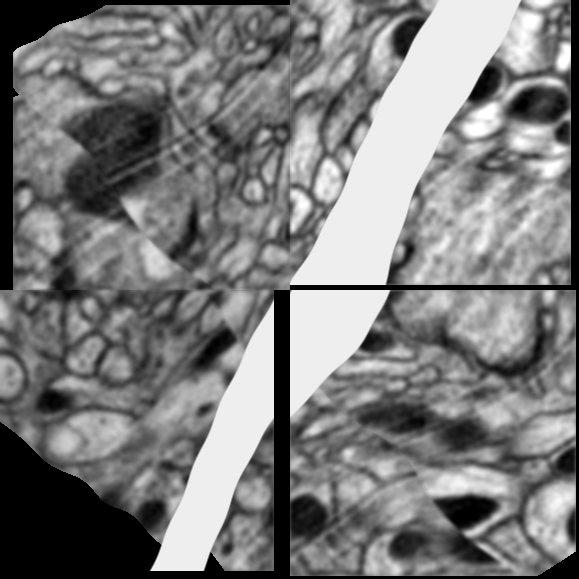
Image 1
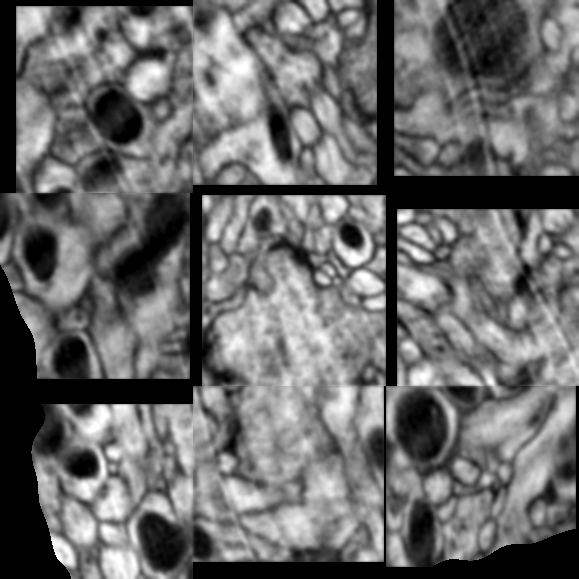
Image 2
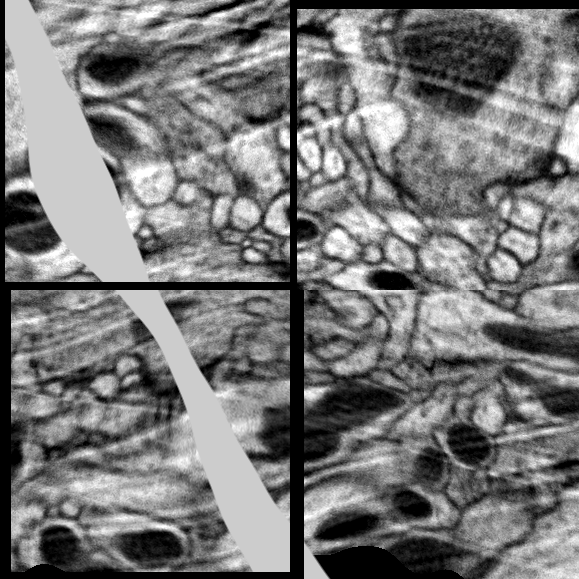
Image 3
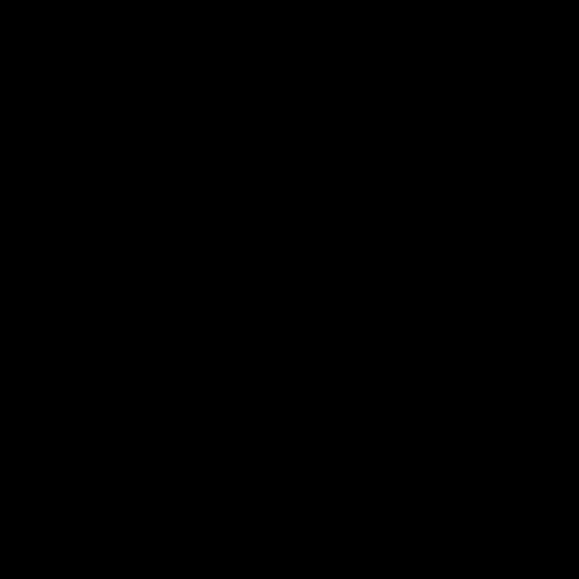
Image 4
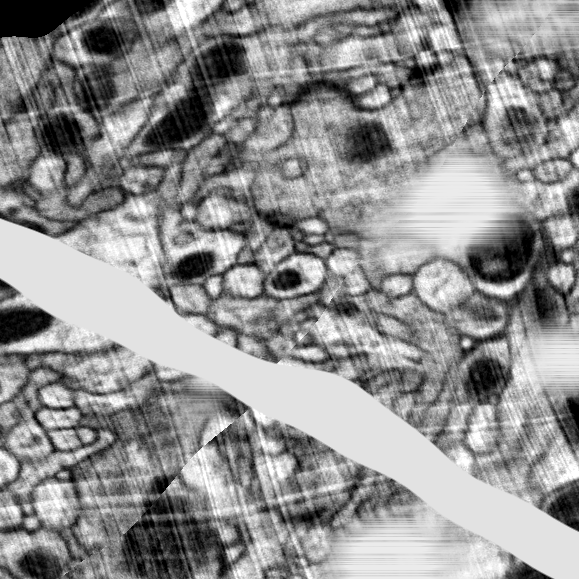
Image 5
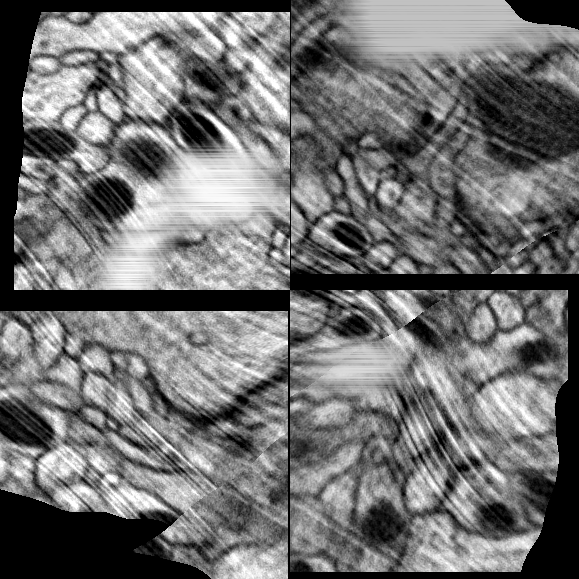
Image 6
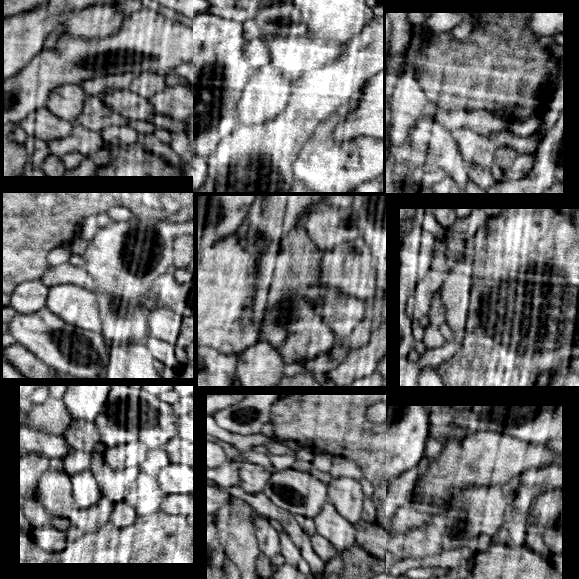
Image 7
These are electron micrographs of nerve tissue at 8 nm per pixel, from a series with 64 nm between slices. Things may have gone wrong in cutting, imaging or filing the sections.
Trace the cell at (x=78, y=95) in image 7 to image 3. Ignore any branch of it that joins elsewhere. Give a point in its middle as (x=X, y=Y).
(x=505, y=267)

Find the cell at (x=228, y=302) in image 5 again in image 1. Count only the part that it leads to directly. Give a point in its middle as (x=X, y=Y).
(x=240, y=257)

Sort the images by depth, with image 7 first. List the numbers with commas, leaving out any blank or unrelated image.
7, 6, 1, 2, 3, 5

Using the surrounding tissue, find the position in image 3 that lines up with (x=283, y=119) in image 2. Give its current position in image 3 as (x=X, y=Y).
(x=411, y=277)

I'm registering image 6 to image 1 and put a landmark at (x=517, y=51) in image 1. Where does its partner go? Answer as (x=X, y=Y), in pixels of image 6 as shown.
(x=156, y=93)

